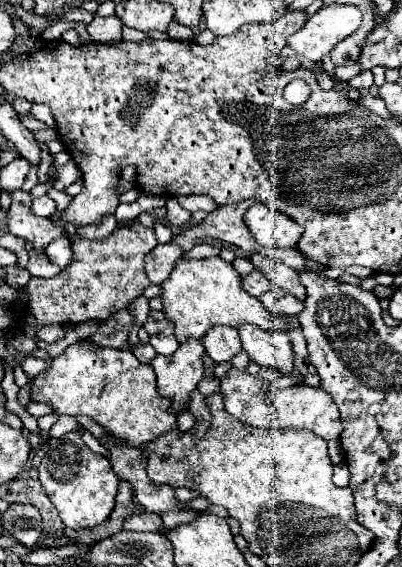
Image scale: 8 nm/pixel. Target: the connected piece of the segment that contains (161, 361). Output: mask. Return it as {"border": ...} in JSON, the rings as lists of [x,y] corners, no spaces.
{"border":[[[185,341],[173,355],[153,357],[151,367],[157,375],[157,391],[173,399],[173,413],[181,413],[187,407],[191,391],[203,379],[203,355],[205,347],[201,341]]]}

